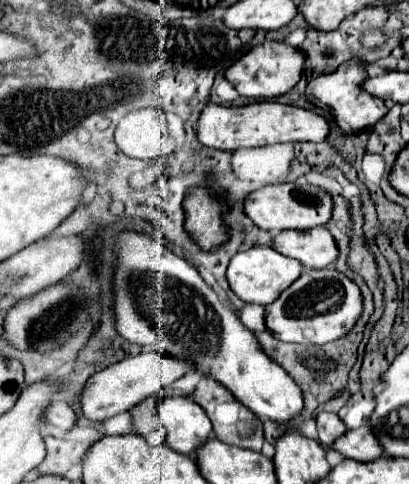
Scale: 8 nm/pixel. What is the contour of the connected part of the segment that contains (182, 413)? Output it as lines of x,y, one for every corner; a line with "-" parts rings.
162,397
158,415
166,429
166,445
174,451
194,455
194,449
212,435
206,411
190,397

